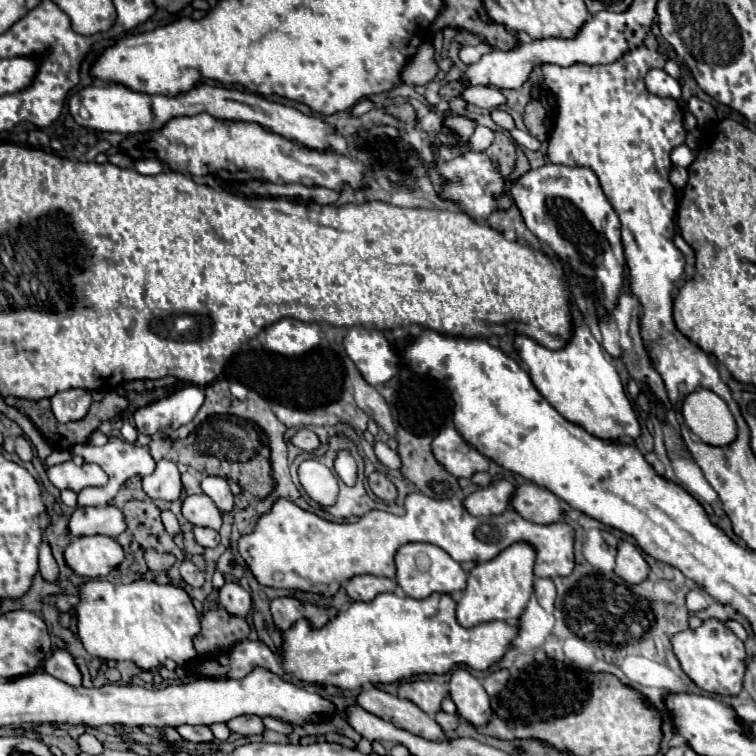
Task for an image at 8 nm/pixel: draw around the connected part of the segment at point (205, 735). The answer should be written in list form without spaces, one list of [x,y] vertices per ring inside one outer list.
[[[184,724],[184,726],[176,728],[176,730],[184,740],[190,740],[190,742],[196,742],[196,744],[214,740],[214,734],[212,734],[212,730],[208,726],[188,726],[188,724]]]

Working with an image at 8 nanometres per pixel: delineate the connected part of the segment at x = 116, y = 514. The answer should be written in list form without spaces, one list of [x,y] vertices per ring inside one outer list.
[[[114,504],[108,506],[90,506],[90,508],[76,508],[70,518],[70,532],[72,536],[84,534],[106,534],[116,538],[126,530],[126,518],[122,510]]]

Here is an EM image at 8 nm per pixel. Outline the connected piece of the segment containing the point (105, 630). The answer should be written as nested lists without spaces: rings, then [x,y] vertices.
[[[88,580],[88,582],[84,582],[82,586],[78,586],[76,620],[78,620],[78,638],[80,638],[82,646],[86,648],[88,654],[92,654],[92,656],[96,656],[96,658],[102,658],[102,660],[130,660],[130,662],[134,662],[134,664],[136,664],[138,668],[142,668],[142,670],[152,670],[152,668],[164,664],[166,658],[172,658],[178,666],[182,666],[182,664],[186,664],[188,660],[194,660],[194,658],[198,656],[196,650],[194,650],[194,646],[192,646],[192,638],[200,632],[200,618],[198,618],[194,606],[192,606],[190,596],[188,596],[182,588],[178,588],[178,586],[156,584],[156,582],[150,582],[150,580],[136,580],[136,582],[132,582],[132,584],[112,584],[112,582],[108,582],[108,580]]]

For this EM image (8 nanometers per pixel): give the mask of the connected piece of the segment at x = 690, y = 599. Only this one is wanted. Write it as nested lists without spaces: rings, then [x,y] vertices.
[[[690,590],[690,592],[686,594],[686,608],[688,608],[690,612],[704,610],[704,608],[708,608],[708,604],[710,604],[710,600],[708,600],[702,592],[698,592],[698,590]]]

